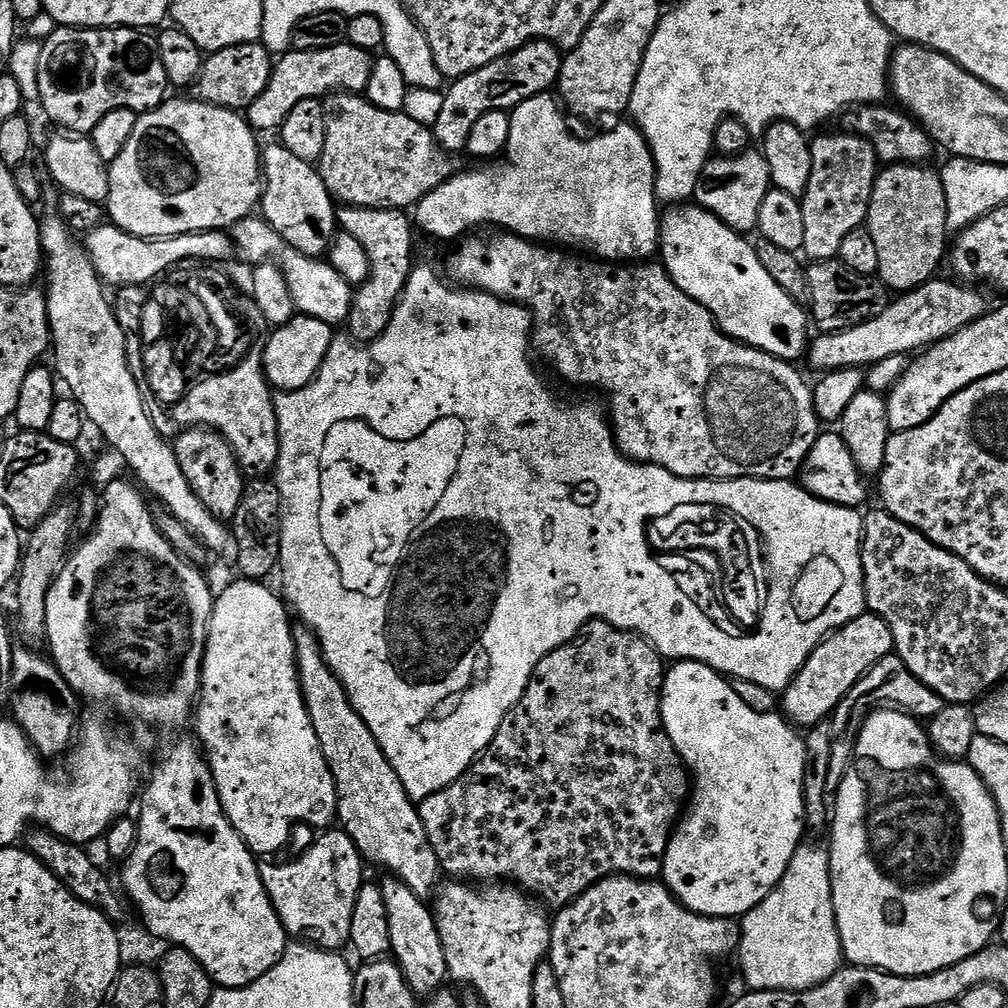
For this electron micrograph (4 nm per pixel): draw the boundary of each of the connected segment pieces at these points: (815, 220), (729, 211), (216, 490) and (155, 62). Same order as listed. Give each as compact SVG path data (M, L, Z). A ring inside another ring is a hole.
M843 131L828 132L811 141L810 186L806 186L800 205L806 226L802 252L812 262L837 259L846 234L861 227L868 218L872 187L878 175L876 151L866 137Z
M749 150L740 156L717 155L709 159L700 175L694 200L699 207L713 212L726 226L741 234L749 234L757 231L758 210L762 210L762 202L771 188L770 166L766 158L759 151Z
M188 426L183 430L185 432L174 440L174 447L178 466L182 466L182 474L186 474L186 482L190 482L194 494L198 494L212 514L222 521L231 522L238 514L238 506L242 506L246 476L230 442L226 442L219 432L203 426Z
M63 26L55 29L48 36L48 41L40 48L40 57L36 60L36 92L40 95L40 104L44 112L57 124L57 129L68 134L91 134L94 126L110 114L110 110L134 110L137 114L143 114L151 109L159 108L164 103L170 92L170 85L166 78L166 70L162 67L162 58L156 49L156 36L139 28L65 28Z

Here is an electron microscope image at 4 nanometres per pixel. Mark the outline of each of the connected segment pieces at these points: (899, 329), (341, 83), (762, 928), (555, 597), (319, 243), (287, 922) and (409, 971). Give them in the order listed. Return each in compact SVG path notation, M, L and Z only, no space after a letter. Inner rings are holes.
M933 278L912 292L897 295L888 308L882 310L882 314L878 314L878 318L872 318L870 322L862 322L841 332L817 335L817 340L815 337L811 341L806 360L809 360L820 374L836 372L839 368L864 370L882 362L882 358L919 353L988 315L990 303L988 304L987 298L980 293L983 291L979 287L965 286L955 279L940 279Z
M347 42L326 50L289 50L283 53L273 63L266 90L262 90L262 94L258 94L258 98L254 98L246 110L249 126L257 134L275 133L284 125L286 118L290 118L290 110L294 110L298 102L320 100L339 91L363 94L366 82L370 82L373 59L373 53Z
M801 843L794 854L786 874L772 887L772 893L761 904L754 906L742 918L740 924L740 966L744 970L744 980L753 992L801 992L810 990L826 982L840 971L844 951L840 945L840 935L832 901L832 879L830 878L829 849L820 844Z
M417 263L412 269L404 293L400 296L400 303L396 305L394 314L390 318L390 326L386 326L386 330L377 340L373 340L371 344L363 345L351 338L345 338L345 340L333 339L318 374L306 387L300 388L297 392L277 391L274 396L278 430L280 431L280 457L274 469L274 479L280 491L280 501L282 502L282 514L280 515L282 546L280 547L279 571L284 572L285 593L283 592L283 595L286 597L287 603L294 609L294 612L294 607L296 607L297 614L304 619L301 621L311 628L320 639L320 649L324 651L324 657L332 673L344 683L344 689L348 691L354 710L364 719L366 726L370 726L370 734L374 734L382 754L386 754L390 766L394 766L394 770L398 774L408 797L417 802L430 798L430 794L450 786L459 776L464 775L469 768L473 767L479 761L481 752L485 752L490 746L494 734L498 734L498 726L502 726L502 718L506 718L506 714L510 709L524 696L524 691L528 689L528 683L538 666L538 662L542 662L542 658L546 658L546 654L550 654L558 646L573 640L592 620L605 620L614 625L615 628L621 628L627 632L635 632L637 636L643 636L644 639L656 647L656 651L661 656L669 661L697 660L706 666L710 666L725 678L754 682L766 689L767 692L783 694L790 686L792 679L798 674L798 670L802 670L806 658L810 658L812 651L796 650L798 638L792 636L796 632L776 632L776 640L774 640L774 634L772 634L774 624L770 624L770 622L776 620L778 616L772 616L772 612L792 610L792 608L784 608L784 600L776 600L776 608L768 608L768 616L764 616L764 632L758 626L758 622L752 622L752 624L740 622L740 618L734 614L734 610L728 604L728 598L726 598L728 596L726 594L728 592L726 590L726 566L719 560L726 542L736 542L736 540L732 540L736 536L740 536L744 540L748 564L750 564L754 582L758 586L764 586L764 584L770 582L770 570L764 570L764 568L778 568L778 558L776 556L782 556L782 558L786 556L786 554L778 554L778 544L776 544L776 554L772 554L770 549L770 540L772 538L767 538L766 534L762 532L762 528L758 528L754 522L748 520L747 516L741 516L738 480L687 480L670 474L670 470L666 470L657 464L640 464L636 460L628 459L616 447L616 438L612 431L612 425L603 407L600 409L592 400L576 400L573 404L568 400L559 400L556 397L555 390L544 381L543 374L532 365L532 360L528 357L528 351L531 353L534 348L532 343L534 325L532 323L532 314L527 308L516 302L501 300L499 296L492 296L488 292L473 290L467 286L457 286L455 283L445 280L430 265ZM744 524L748 524L756 532L756 540L758 540L756 554L758 554L760 570L756 568L756 562L754 562L754 556L752 556L752 546L750 546L750 542L746 538L746 532L744 532Z
M273 142L262 152L262 180L263 219L294 250L313 258L323 257L338 231L338 208L319 171L290 154L284 144Z
M332 831L317 835L320 837L297 860L292 860L289 864L271 864L271 859L264 858L259 861L259 865L264 888L289 937L303 938L307 943L325 950L340 950L340 947L347 945L352 938L350 926L354 922L354 904L358 902L360 885L366 880L366 864L356 849L356 843L350 839L347 832Z
M388 874L385 880L379 881L382 898L386 898L386 912L390 918L391 955L399 964L408 984L420 998L432 998L441 991L444 983L449 983L448 963L446 950L442 938L438 934L436 917L433 909L426 905L425 897L414 894L406 882L399 877ZM440 988L440 989L439 989Z

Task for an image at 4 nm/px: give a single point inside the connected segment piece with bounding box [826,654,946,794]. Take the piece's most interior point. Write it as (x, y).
(889, 685)

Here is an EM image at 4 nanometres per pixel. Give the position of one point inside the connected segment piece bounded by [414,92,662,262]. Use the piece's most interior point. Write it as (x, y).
(600, 193)

